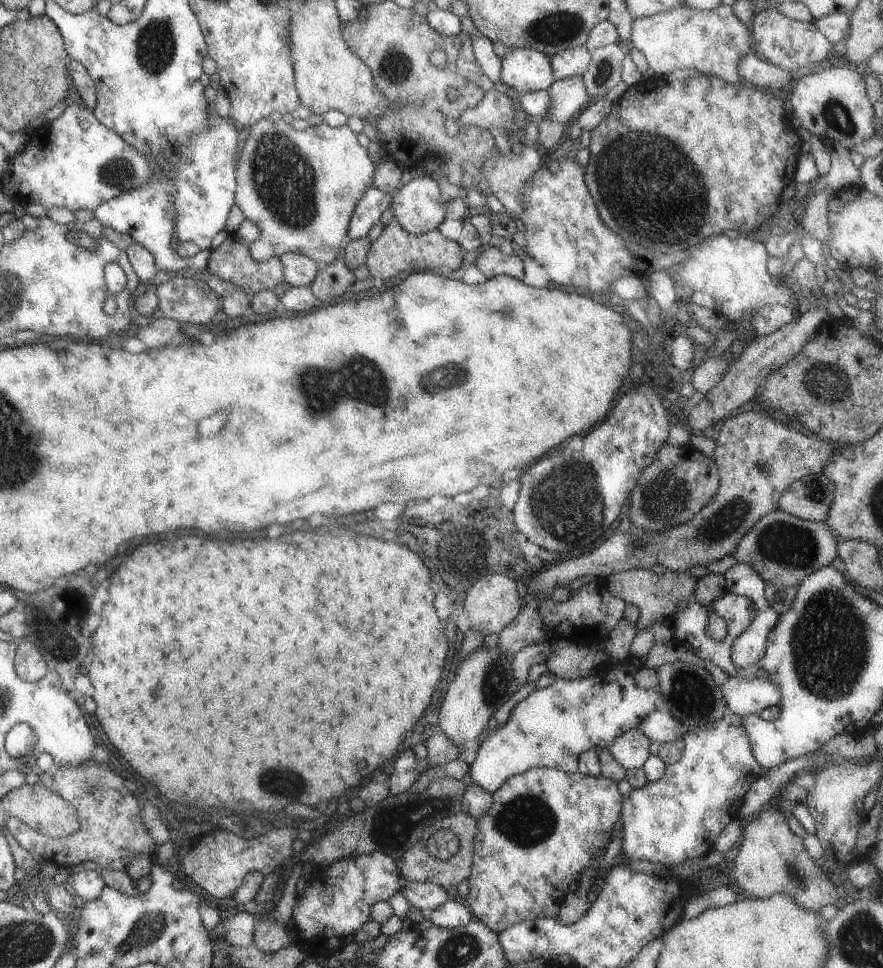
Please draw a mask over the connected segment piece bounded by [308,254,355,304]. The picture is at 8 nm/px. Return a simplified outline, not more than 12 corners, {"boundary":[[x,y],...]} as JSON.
{"boundary":[[341,254],[308,288],[320,304],[347,296],[354,281]]}

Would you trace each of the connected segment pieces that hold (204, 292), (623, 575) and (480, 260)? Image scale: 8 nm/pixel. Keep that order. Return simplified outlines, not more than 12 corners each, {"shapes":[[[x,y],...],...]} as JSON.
{"shapes":[[[201,279],[150,287],[164,317],[210,324],[220,298]],[[616,571],[606,590],[639,611],[637,632],[664,623],[694,592],[688,572]],[[498,248],[479,252],[475,267],[485,279],[506,275],[520,281],[523,264]]]}

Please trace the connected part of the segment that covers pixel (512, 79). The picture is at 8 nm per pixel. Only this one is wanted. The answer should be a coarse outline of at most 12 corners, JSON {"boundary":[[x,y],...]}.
{"boundary":[[509,49],[500,81],[518,93],[554,82],[550,58]]}

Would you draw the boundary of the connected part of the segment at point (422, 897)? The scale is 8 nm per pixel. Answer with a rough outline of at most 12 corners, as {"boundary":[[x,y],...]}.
{"boundary":[[402,882],[402,896],[428,913],[447,900],[441,886]]}

